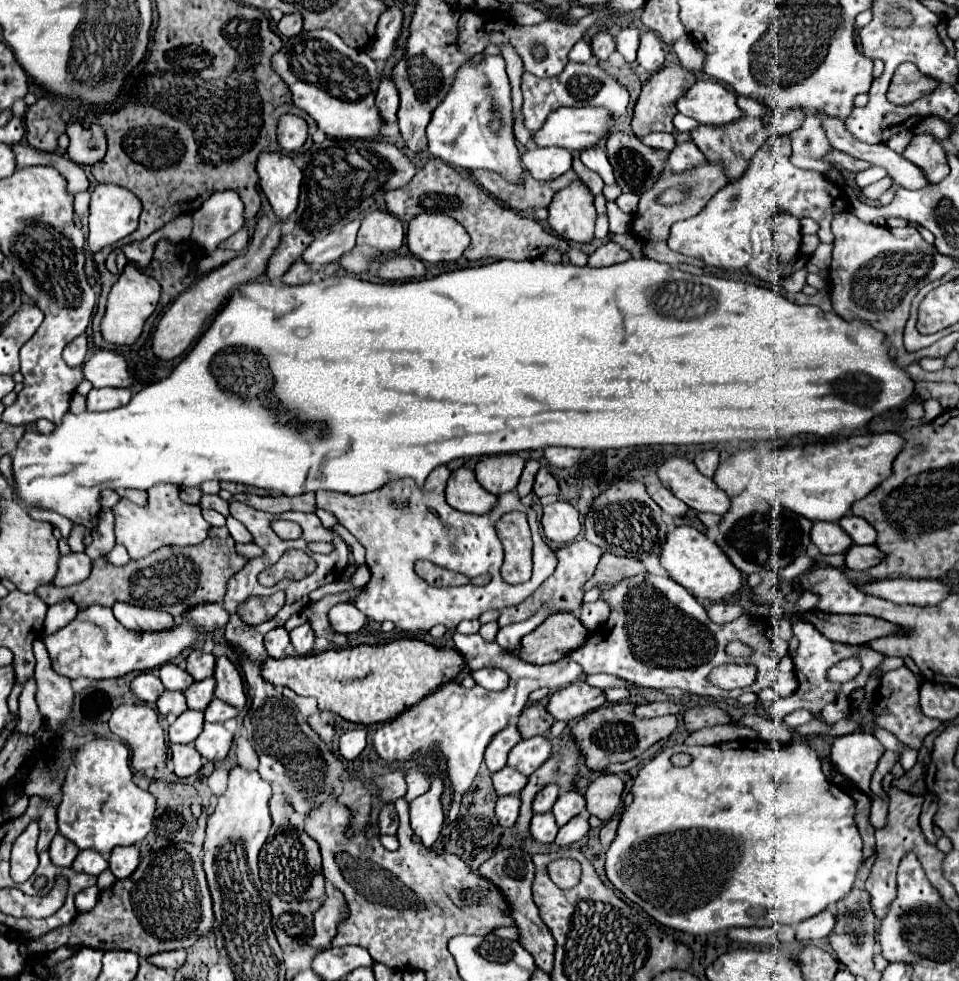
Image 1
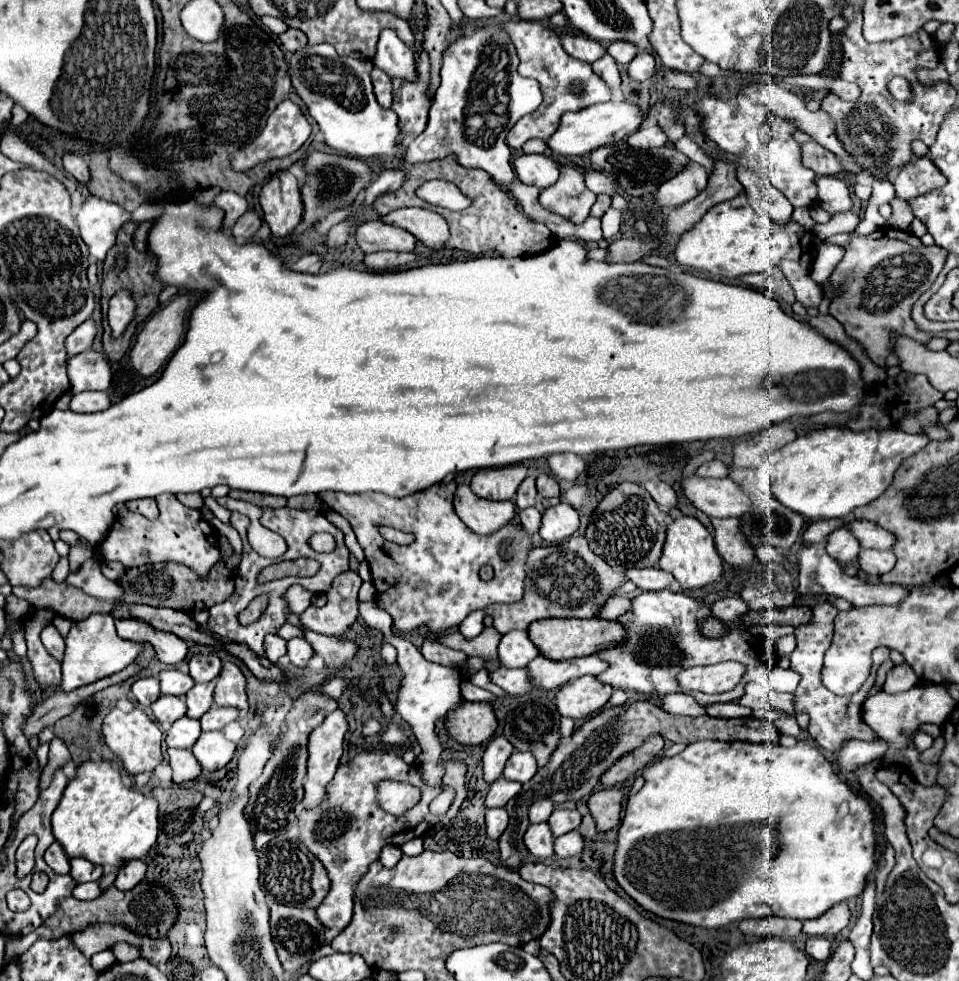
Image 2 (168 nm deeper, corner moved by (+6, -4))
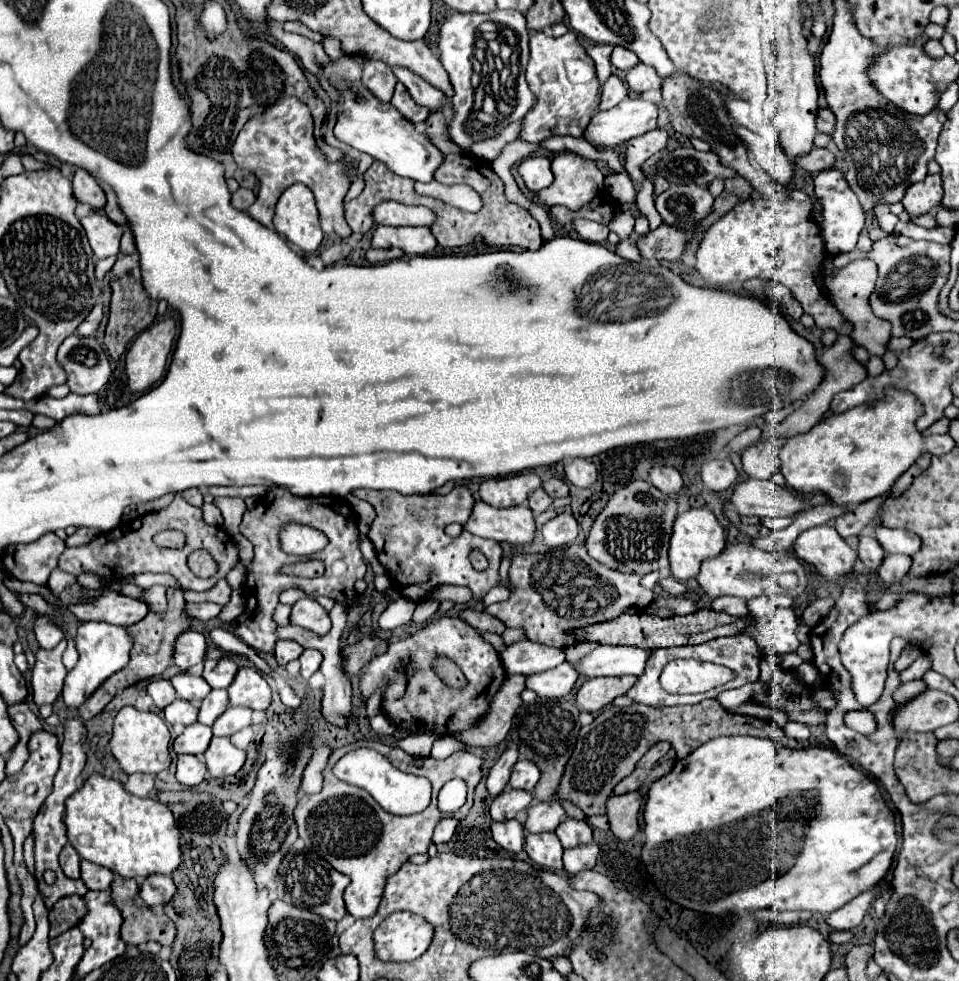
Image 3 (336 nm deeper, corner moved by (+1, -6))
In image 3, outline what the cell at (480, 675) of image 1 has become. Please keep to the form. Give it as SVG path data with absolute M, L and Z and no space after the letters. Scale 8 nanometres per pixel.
M559 664L553 670L545 670L533 676L527 676L525 688L533 690L541 698L563 698L571 692L573 684L577 680L577 672L567 664Z

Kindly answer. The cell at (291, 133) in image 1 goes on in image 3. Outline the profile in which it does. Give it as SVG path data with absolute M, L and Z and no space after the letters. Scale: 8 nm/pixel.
M285 98L283 102L277 102L275 106L267 108L261 116L251 118L245 128L239 132L233 148L231 148L233 160L237 168L255 172L255 176L261 182L259 196L255 204L247 210L247 214L257 220L259 224L271 228L271 218L273 218L273 208L281 192L295 184L303 182L311 188L315 200L317 200L317 210L321 218L329 218L333 222L333 230L347 238L351 234L345 218L343 218L343 198L351 186L351 178L345 174L342 160L328 162L315 148L315 138L313 138L313 116L309 108L297 100L297 98Z

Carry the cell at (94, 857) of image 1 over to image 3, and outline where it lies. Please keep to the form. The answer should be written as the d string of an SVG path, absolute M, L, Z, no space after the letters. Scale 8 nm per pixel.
M81 860L81 880L85 882L85 886L89 890L107 890L111 886L113 878L115 878L113 872L109 872L107 868Z

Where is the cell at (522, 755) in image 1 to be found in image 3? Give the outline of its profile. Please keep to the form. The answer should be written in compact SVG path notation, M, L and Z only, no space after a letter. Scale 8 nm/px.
M519 760L513 766L509 786L531 792L535 788L537 780L539 780L539 768L537 768L537 764L533 764L533 760Z

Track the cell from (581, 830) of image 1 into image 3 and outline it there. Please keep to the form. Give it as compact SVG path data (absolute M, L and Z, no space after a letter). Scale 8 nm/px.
M595 842L583 844L581 848L569 848L563 852L563 868L567 874L589 870L595 866L597 854L599 854L599 846Z

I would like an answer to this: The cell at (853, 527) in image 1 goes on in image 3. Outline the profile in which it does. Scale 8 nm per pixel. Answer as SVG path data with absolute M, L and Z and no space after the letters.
M877 526L875 538L881 544L881 548L885 548L885 552L913 556L921 548L919 536L909 530L893 530L893 528L885 528L885 526Z

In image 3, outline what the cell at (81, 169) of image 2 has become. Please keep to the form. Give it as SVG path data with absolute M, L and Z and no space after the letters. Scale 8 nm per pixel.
M77 168L73 174L73 194L79 202L85 202L93 208L103 208L105 206L105 192L99 186L99 182L87 172Z

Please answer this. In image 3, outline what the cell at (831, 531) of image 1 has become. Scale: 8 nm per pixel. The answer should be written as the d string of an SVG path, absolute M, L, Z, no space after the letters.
M859 536L857 558L863 562L865 568L877 570L877 566L883 560L883 556L885 556L885 550L877 544L877 540L873 536Z

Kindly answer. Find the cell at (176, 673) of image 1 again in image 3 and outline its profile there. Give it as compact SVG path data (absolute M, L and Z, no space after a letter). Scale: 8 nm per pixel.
M203 663L192 666L187 671L179 672L171 678L171 684L179 698L189 700L193 704L199 704L209 692L209 684L203 680Z

